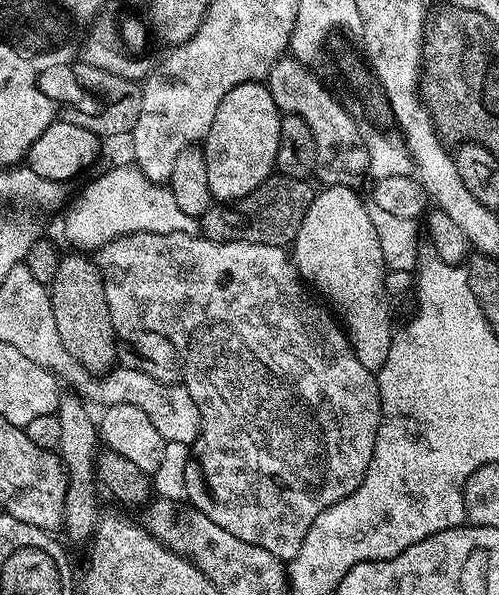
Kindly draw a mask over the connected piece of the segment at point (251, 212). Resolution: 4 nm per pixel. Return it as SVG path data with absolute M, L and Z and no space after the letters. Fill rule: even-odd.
M272 175L267 181L260 183L256 191L244 195L239 201L211 204L208 212L200 218L201 236L208 238L209 241L251 241L271 244L270 232L274 229L274 209L278 209L279 231L289 234L292 226L304 223L304 215L314 202L315 190L310 189L310 184L309 180L293 181L290 177ZM281 189L286 192L282 198L270 194L278 193Z

